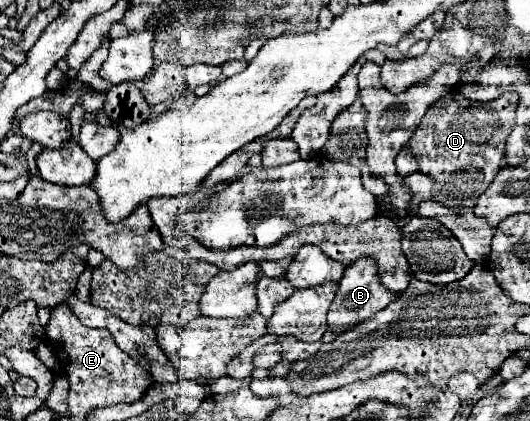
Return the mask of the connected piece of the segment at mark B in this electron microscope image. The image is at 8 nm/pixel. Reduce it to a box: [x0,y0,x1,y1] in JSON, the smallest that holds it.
[328,257,396,329]

